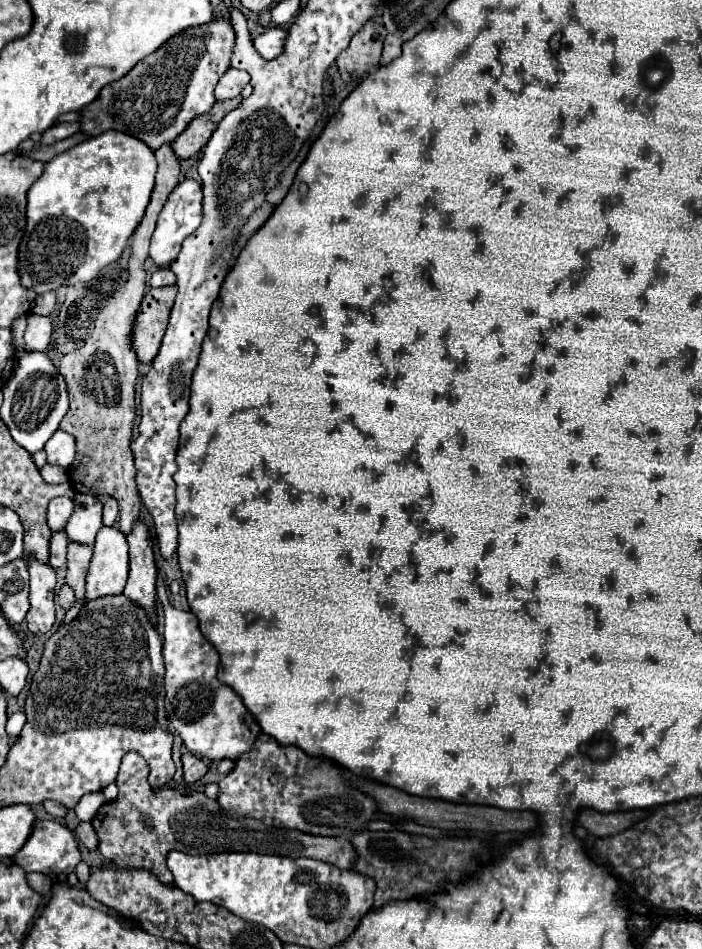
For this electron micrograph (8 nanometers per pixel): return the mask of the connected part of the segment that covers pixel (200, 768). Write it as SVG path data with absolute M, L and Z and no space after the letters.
M192 753L182 755L182 765L184 765L184 781L188 781L188 783L202 779L208 771L208 767L198 757L194 757Z

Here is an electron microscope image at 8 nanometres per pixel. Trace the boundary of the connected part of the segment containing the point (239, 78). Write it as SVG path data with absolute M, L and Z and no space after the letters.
M228 69L228 71L220 77L220 81L218 81L216 89L214 89L216 101L226 101L226 99L238 97L240 91L248 85L248 81L250 81L250 75L248 75L246 71Z

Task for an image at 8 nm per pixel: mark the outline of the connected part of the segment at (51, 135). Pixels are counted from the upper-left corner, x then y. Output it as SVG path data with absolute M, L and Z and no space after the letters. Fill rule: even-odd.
M60 123L60 125L50 127L48 131L44 131L42 143L44 143L44 145L50 145L50 143L54 143L54 141L62 141L62 139L74 135L76 131L78 131L78 123Z

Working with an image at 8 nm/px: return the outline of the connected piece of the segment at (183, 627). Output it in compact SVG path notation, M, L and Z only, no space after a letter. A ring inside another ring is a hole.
M157 568L156 581L157 597L164 607L166 613L166 623L164 623L164 691L166 691L166 713L170 715L170 723L174 729L180 733L184 745L192 753L200 753L208 759L238 759L244 751L252 747L256 737L260 735L260 727L252 713L244 707L240 695L232 691L228 685L220 683L216 673L218 673L218 651L208 639L204 639L202 631L198 629L198 619L190 611L180 611L170 605L164 581Z

